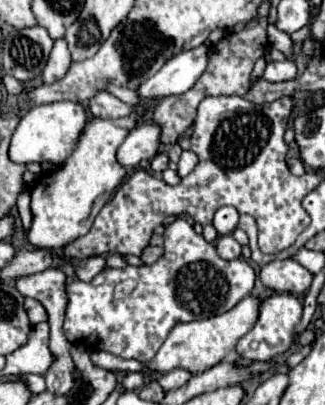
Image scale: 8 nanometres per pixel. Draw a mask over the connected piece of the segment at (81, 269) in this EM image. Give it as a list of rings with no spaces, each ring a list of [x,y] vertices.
[[[102,255],[98,257],[88,257],[88,259],[82,259],[78,265],[76,265],[76,275],[80,281],[92,281],[98,273],[102,273],[106,269],[106,259]]]

